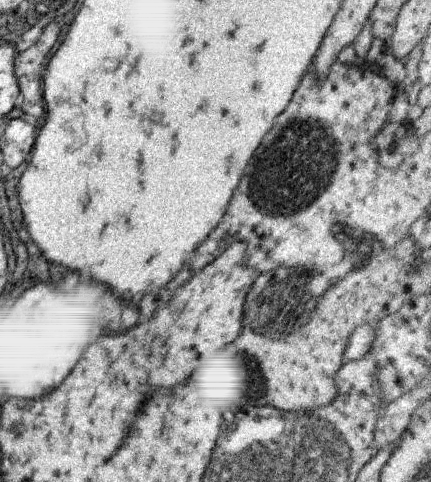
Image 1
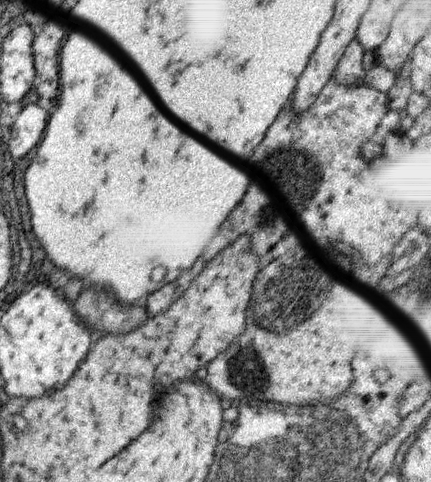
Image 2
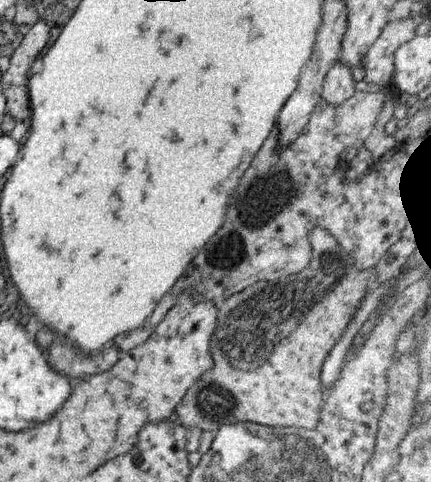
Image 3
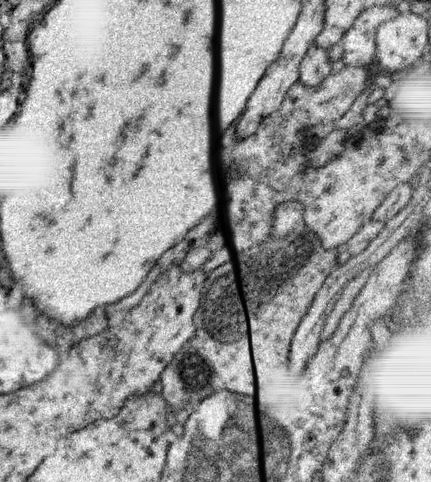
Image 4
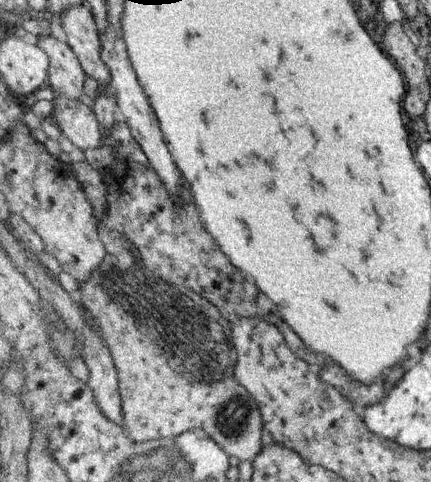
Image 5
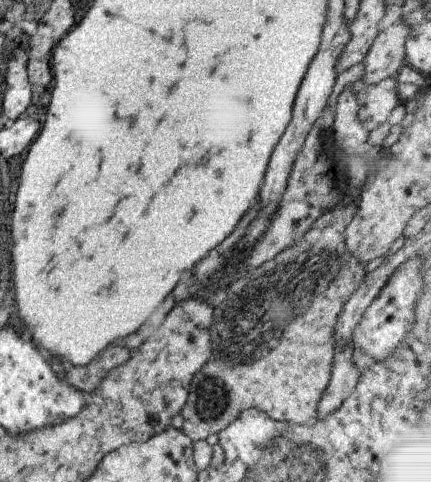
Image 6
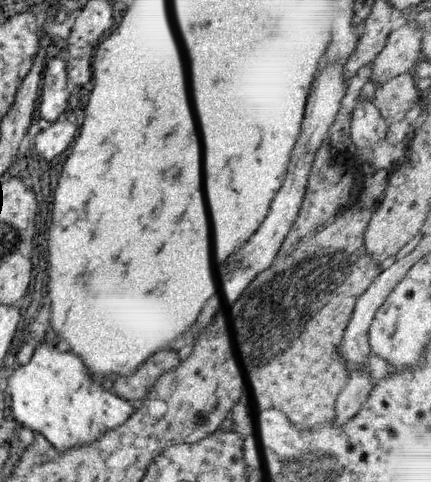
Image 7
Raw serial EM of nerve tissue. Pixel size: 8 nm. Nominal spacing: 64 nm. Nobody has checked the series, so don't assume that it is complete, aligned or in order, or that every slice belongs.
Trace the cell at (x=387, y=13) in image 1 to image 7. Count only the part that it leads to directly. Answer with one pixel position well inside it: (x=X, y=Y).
(x=376, y=31)

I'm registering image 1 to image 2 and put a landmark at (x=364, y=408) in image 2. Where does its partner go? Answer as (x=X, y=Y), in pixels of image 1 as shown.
(x=349, y=424)

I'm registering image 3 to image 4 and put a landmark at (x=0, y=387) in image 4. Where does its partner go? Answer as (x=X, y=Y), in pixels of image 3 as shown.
(x=15, y=430)

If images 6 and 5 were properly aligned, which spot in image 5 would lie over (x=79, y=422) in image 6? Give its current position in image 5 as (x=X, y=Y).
(x=369, y=446)

